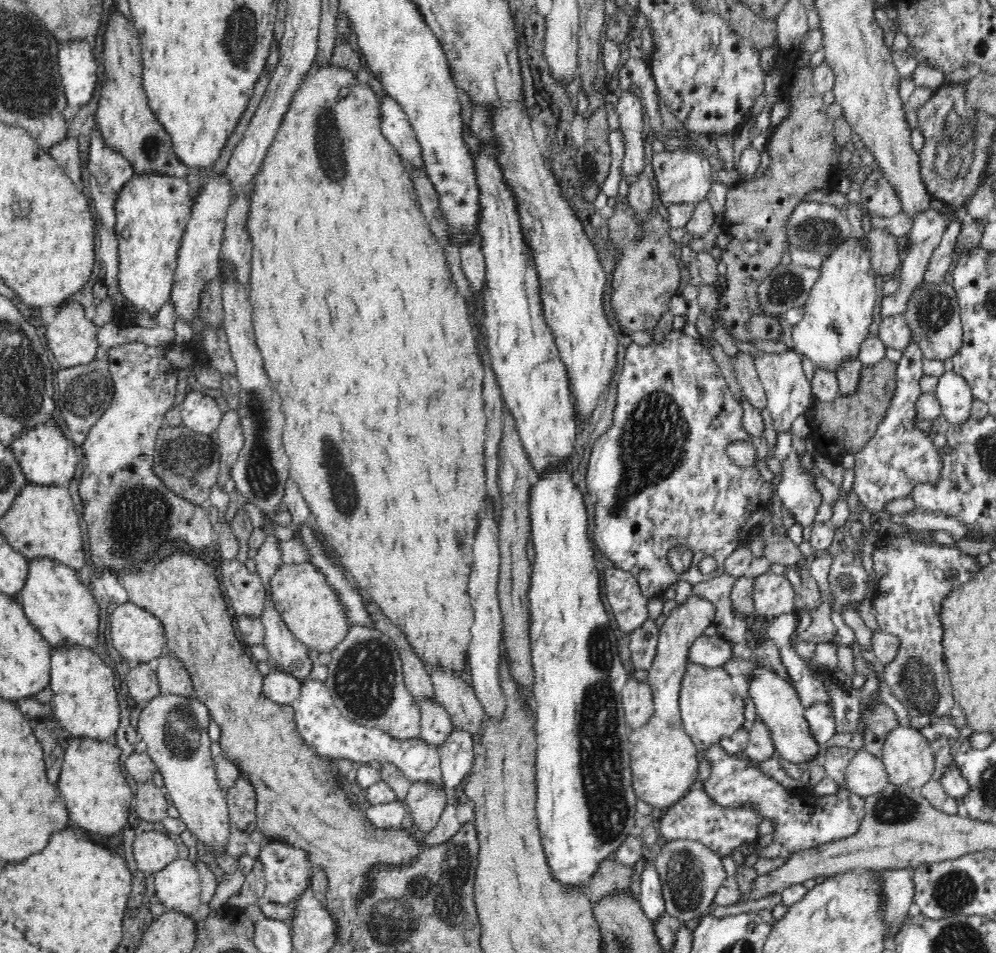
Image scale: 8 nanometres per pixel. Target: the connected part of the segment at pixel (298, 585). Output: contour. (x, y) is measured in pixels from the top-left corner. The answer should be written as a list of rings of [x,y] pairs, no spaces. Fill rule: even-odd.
[[[312,563],[284,564],[271,580],[271,597],[294,636],[306,647],[329,656],[346,638],[350,624],[339,594]]]

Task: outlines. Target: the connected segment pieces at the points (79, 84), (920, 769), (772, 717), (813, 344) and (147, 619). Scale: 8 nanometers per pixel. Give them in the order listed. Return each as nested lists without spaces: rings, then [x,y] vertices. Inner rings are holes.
[[[84,40],[64,44],[58,52],[60,76],[67,105],[81,108],[88,104],[96,90],[96,58]]]
[[[916,725],[899,726],[886,737],[883,744],[882,754],[879,757],[888,775],[888,783],[907,786],[911,789],[921,789],[930,779],[935,771],[935,756],[928,739],[916,730]]]
[[[754,667],[752,682],[749,687],[749,695],[756,706],[756,714],[764,721],[770,731],[775,750],[780,757],[789,763],[803,766],[804,771],[808,769],[816,756],[819,754],[820,745],[814,738],[805,717],[805,705],[801,703],[800,697],[792,683],[778,676],[771,668]]]
[[[854,237],[845,240],[830,256],[824,258],[820,278],[814,283],[810,296],[804,306],[803,317],[800,322],[792,326],[791,338],[796,355],[810,359],[814,370],[826,369],[837,375],[838,369],[850,359],[858,359],[861,344],[869,335],[868,329],[872,324],[876,294],[879,294],[879,282],[872,271],[872,257],[870,252],[857,242]]]
[[[127,601],[110,612],[110,637],[118,654],[127,662],[148,663],[166,653],[164,627],[150,612]]]

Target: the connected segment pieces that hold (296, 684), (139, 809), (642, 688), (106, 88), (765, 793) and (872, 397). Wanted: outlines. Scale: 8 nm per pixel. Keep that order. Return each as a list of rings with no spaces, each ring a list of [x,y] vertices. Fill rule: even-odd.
[[[277,670],[264,677],[262,690],[267,700],[280,705],[290,705],[295,698],[298,698],[301,683],[290,673]]]
[[[139,783],[135,793],[136,814],[139,819],[153,822],[159,825],[159,821],[166,816],[168,812],[168,800],[164,795],[164,790],[155,786],[154,783]]]
[[[628,679],[621,690],[621,701],[630,732],[646,724],[654,712],[652,691],[647,682]]]
[[[112,13],[104,32],[104,78],[100,84],[100,100],[95,112],[95,122],[100,126],[100,136],[108,148],[132,164],[136,176],[172,176],[187,178],[193,171],[176,155],[171,136],[153,114],[147,94],[143,89],[143,58],[141,43],[133,23],[122,14]]]
[[[718,743],[702,748],[703,758],[710,763],[710,775],[703,784],[703,790],[714,803],[730,809],[750,807],[760,815],[760,822],[770,820],[774,823],[769,839],[780,844],[783,852],[791,854],[806,849],[816,848],[821,844],[833,843],[852,836],[861,825],[865,815],[865,797],[854,794],[850,789],[840,789],[835,795],[816,796],[805,791],[795,791],[782,787],[774,777],[765,774],[758,764],[745,756],[731,755]]]
[[[884,358],[878,364],[863,366],[861,374],[860,388],[852,398],[839,396],[834,399],[834,402],[824,402],[824,404],[815,400],[816,402],[805,412],[804,416],[809,419],[812,428],[811,439],[819,454],[831,455],[839,460],[849,452],[857,453],[872,440],[882,418],[886,415],[886,410],[890,407],[890,402],[897,388],[897,364]]]

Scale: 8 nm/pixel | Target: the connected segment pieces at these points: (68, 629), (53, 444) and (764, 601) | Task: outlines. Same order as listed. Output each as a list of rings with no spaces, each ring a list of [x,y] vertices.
[[[42,556],[28,559],[28,572],[22,590],[16,599],[22,605],[26,618],[46,639],[49,646],[80,644],[92,651],[98,648],[98,604],[92,593],[79,580],[75,568]]]
[[[53,419],[44,424],[36,424],[30,430],[18,432],[14,436],[10,448],[24,471],[25,477],[34,484],[56,484],[68,487],[70,480],[76,474],[76,466],[79,462],[78,448],[68,440]]]
[[[768,571],[755,578],[753,618],[774,617],[794,609],[794,593],[792,585],[785,575]]]

